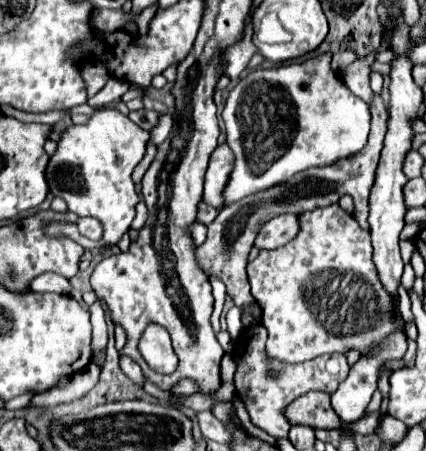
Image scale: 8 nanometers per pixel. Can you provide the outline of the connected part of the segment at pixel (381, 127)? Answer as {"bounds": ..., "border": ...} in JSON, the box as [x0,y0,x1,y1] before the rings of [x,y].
{"bounds":[196,94,388,328],"border":[[[374,94],[374,100],[370,104],[372,114],[372,130],[368,144],[364,150],[360,150],[354,156],[342,158],[340,162],[334,162],[332,166],[324,168],[308,168],[300,174],[294,174],[288,182],[280,182],[280,186],[272,186],[272,190],[264,190],[260,194],[250,194],[248,198],[242,198],[240,202],[232,202],[232,206],[224,206],[220,210],[220,216],[208,226],[208,238],[202,246],[196,248],[196,258],[200,266],[206,270],[208,276],[218,276],[226,284],[226,292],[232,296],[234,304],[242,310],[242,324],[244,328],[260,324],[258,316],[252,316],[250,308],[256,304],[256,300],[250,294],[250,284],[246,278],[246,264],[248,254],[254,246],[256,234],[260,232],[260,226],[280,214],[302,214],[314,208],[322,208],[328,204],[338,203],[344,194],[350,194],[356,204],[356,218],[358,222],[368,228],[368,194],[374,182],[374,172],[378,166],[380,150],[384,146],[384,134],[388,132],[388,112],[380,98],[380,94]]]}

